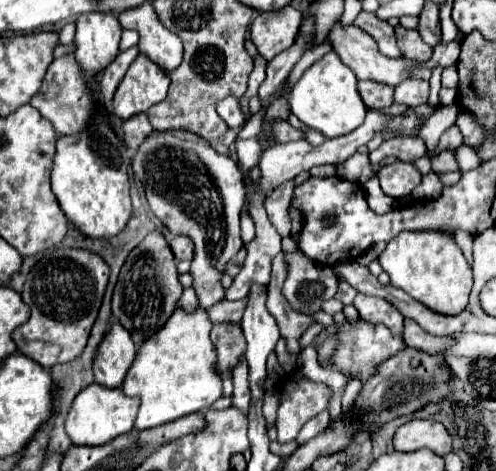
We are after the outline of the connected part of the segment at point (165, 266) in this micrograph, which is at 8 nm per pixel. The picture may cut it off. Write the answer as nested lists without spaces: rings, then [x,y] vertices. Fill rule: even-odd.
[[[159,232],[145,236],[127,256],[113,290],[113,318],[131,334],[137,348],[157,334],[175,312],[175,304],[183,292],[177,276],[173,252]]]

